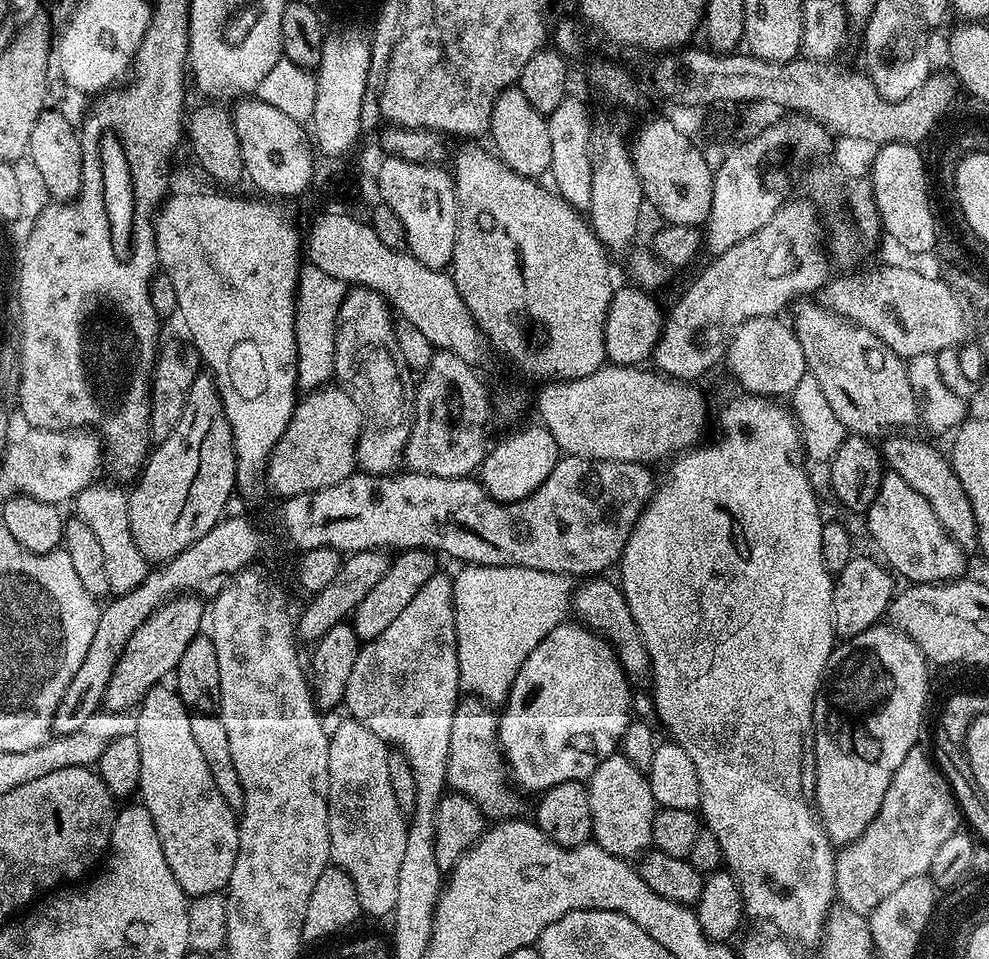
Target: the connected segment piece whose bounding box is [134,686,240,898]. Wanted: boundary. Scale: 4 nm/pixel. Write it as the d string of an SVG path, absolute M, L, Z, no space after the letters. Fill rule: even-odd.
M157 686L144 695L136 714L134 735L138 742L138 754L142 754L138 796L144 808L150 810L150 818L154 818L154 826L162 842L162 854L166 854L166 862L185 896L191 898L223 893L230 882L234 858L238 858L240 825L237 813L228 805L228 800L218 794L210 766L206 766L206 761L202 759L198 742L194 742L194 734L190 731L190 709L180 701L175 687Z

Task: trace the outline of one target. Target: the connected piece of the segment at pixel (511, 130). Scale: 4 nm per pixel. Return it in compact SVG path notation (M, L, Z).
M518 86L507 88L492 104L487 135L492 136L491 147L499 156L500 163L505 164L510 170L533 178L544 178L549 175L551 142L548 117L545 113L534 110L534 106L530 106L526 94L522 94Z

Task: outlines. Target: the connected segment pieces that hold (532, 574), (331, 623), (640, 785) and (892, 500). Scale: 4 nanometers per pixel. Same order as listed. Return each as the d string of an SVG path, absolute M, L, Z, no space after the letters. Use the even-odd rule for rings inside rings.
M469 564L459 570L452 588L460 687L469 697L500 706L507 701L514 678L534 646L569 619L574 580L518 566Z
M379 548L351 553L341 563L338 574L334 574L333 580L330 581L330 586L326 586L326 590L315 593L309 599L312 601L309 602L304 613L298 616L299 639L301 641L309 640L309 642L318 641L324 637L326 630L345 623L356 611L362 598L366 598L366 594L370 594L370 590L374 590L374 586L378 586L378 582L382 582L389 563L389 553Z
M617 754L606 758L606 762L602 762L598 770L594 770L586 783L590 794L594 843L602 846L602 850L621 856L626 861L639 858L649 851L652 848L654 814L658 805L650 790L647 775L641 769L635 768L623 754Z
M885 471L878 494L868 507L866 519L868 532L884 555L883 563L897 577L905 576L905 581L914 584L947 584L965 575L965 549L956 544L942 522L938 522L934 510L930 510L930 502L926 502L926 498L922 498L922 494L913 490L904 479L898 478L896 472Z

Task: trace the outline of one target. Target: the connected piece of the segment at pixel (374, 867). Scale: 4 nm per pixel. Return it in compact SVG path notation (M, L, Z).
M345 718L328 737L328 825L330 826L331 863L350 874L350 882L358 890L361 913L367 916L391 917L398 895L398 872L405 857L409 821L400 811L390 786L390 745L374 730L366 730L357 720Z

